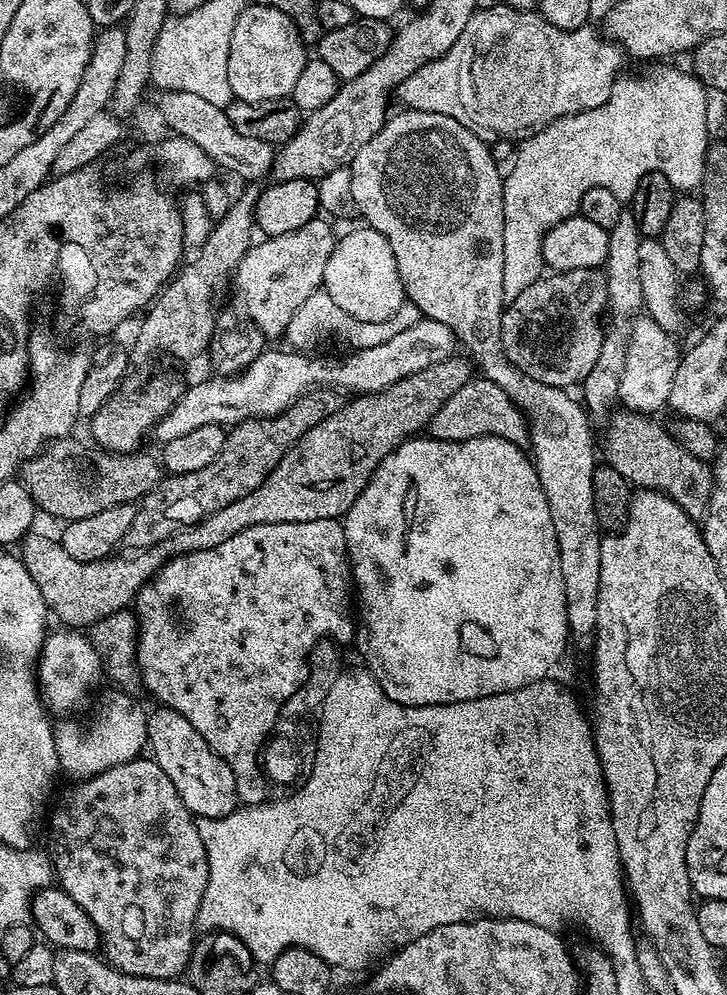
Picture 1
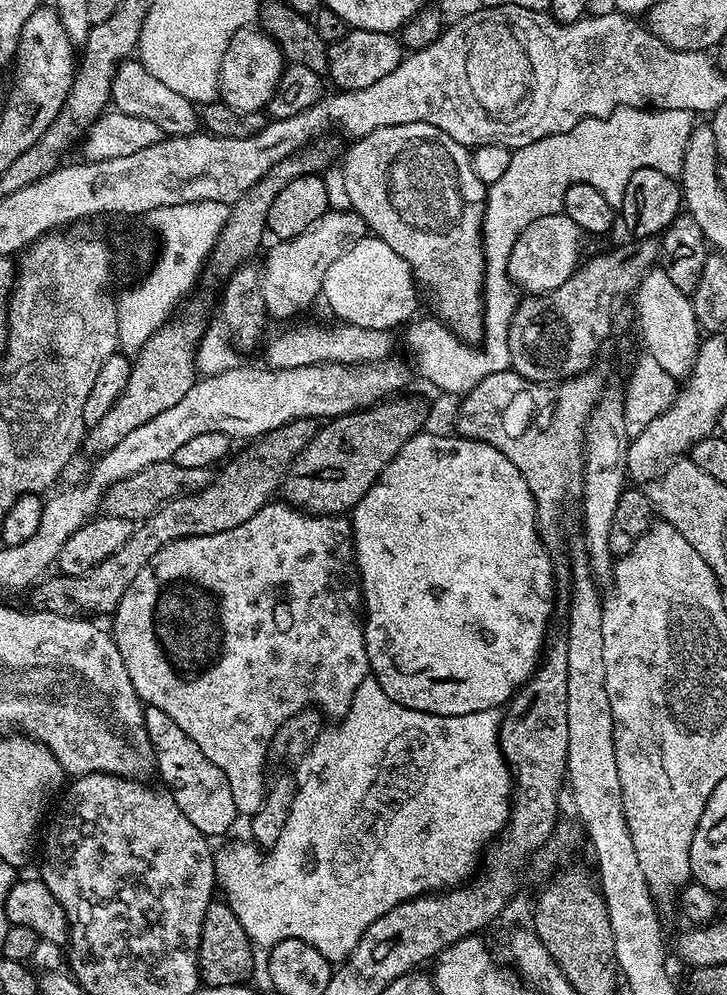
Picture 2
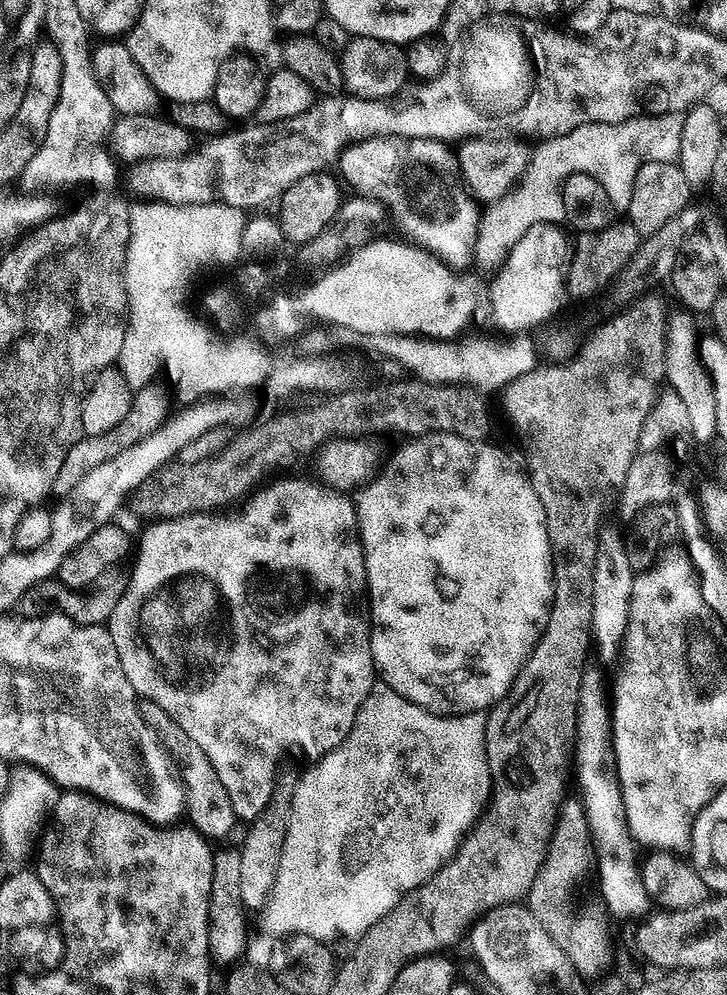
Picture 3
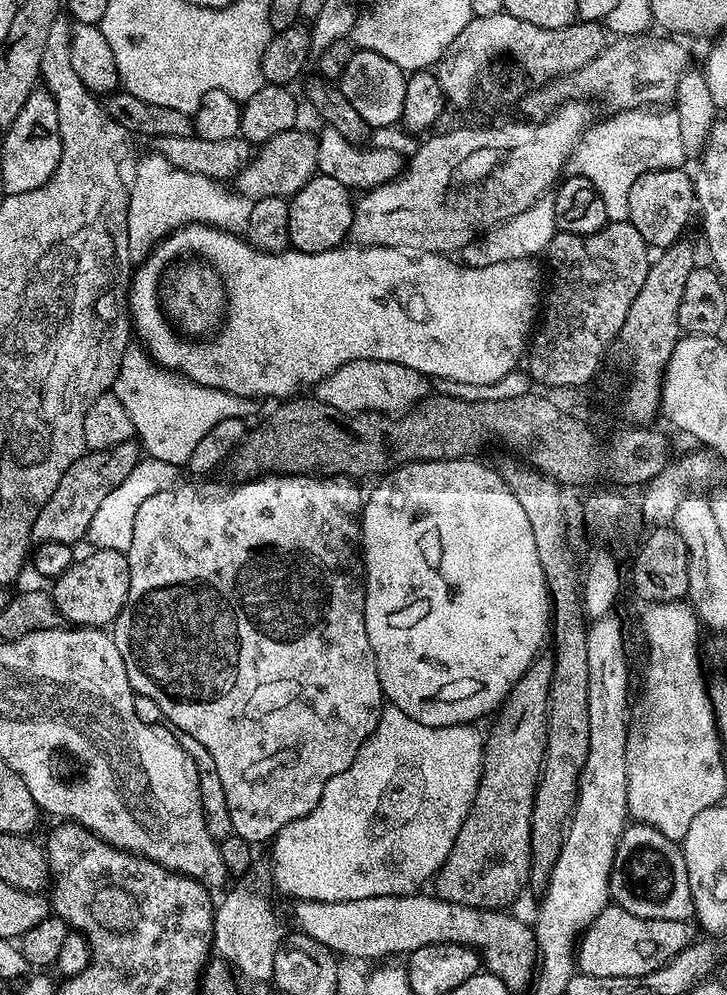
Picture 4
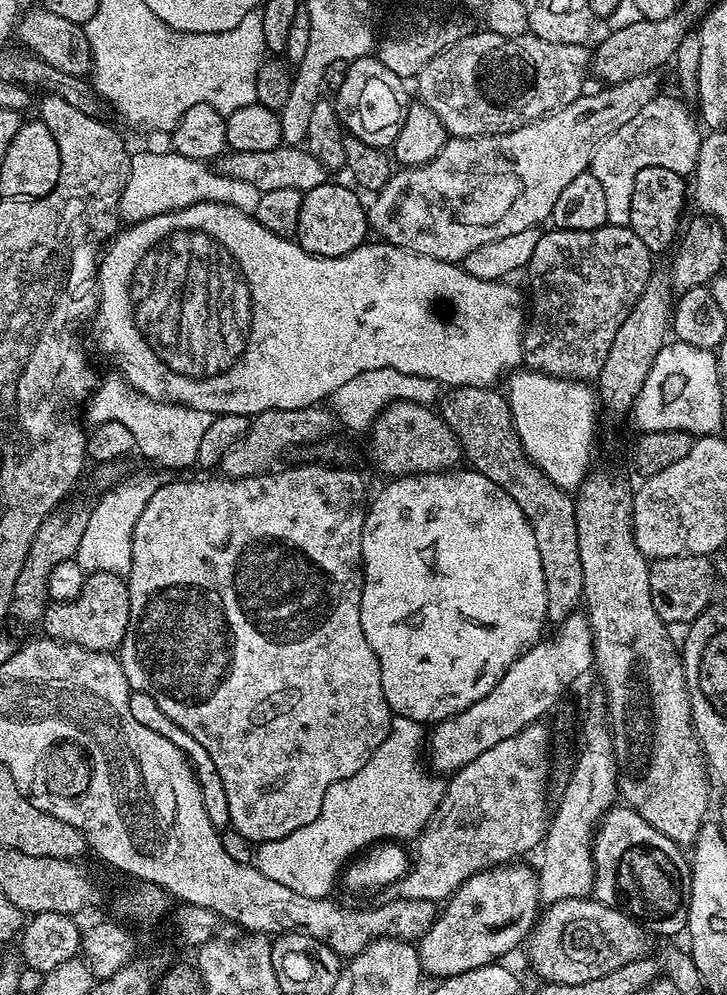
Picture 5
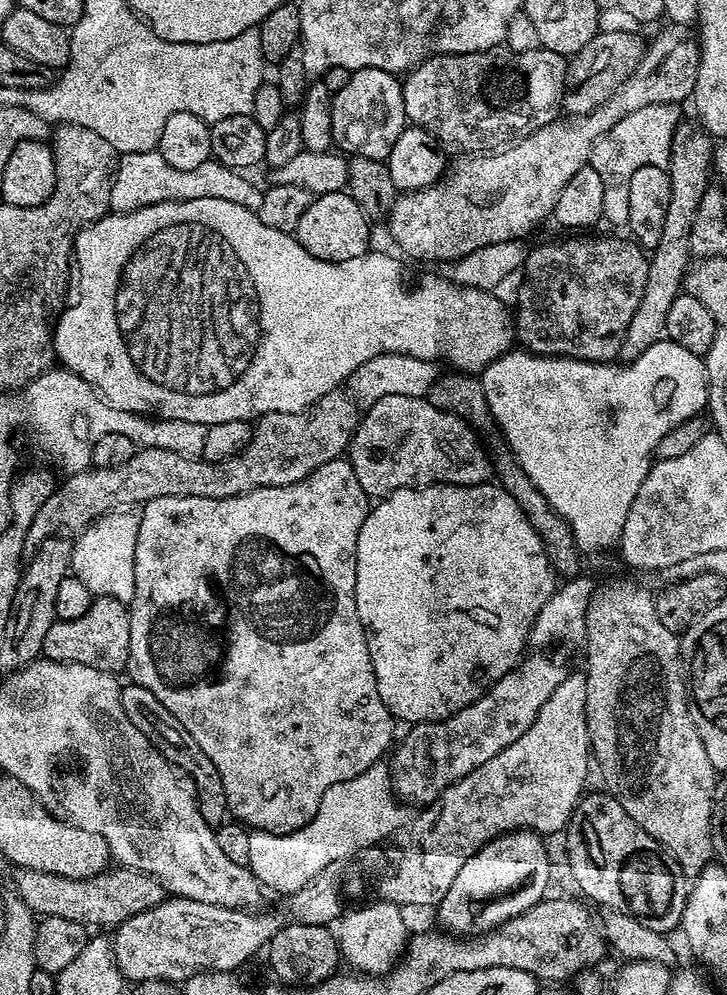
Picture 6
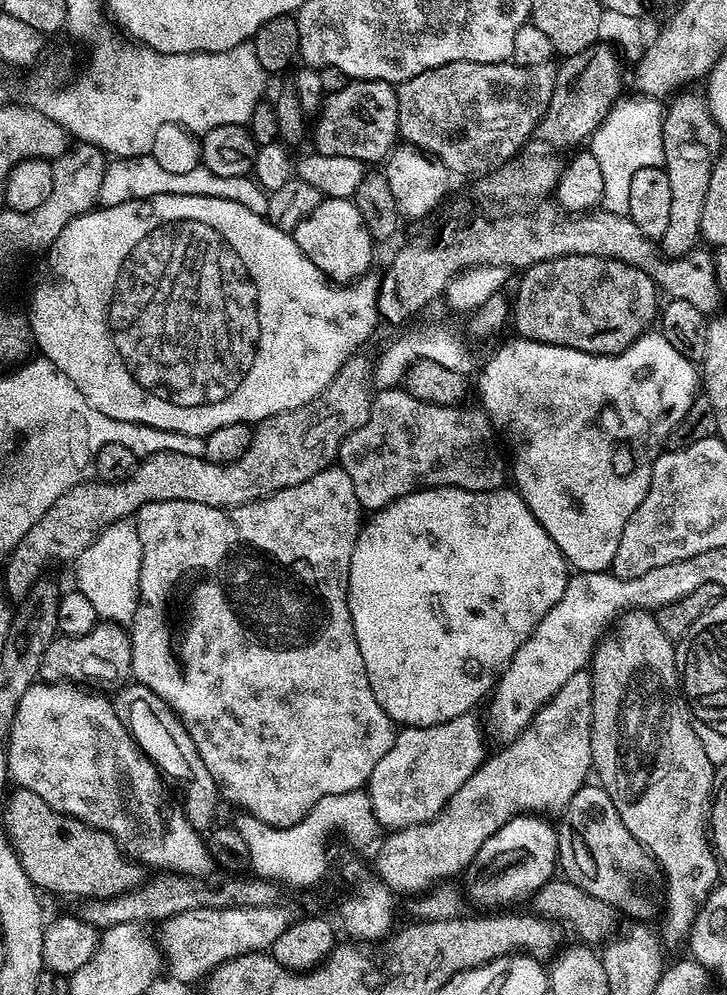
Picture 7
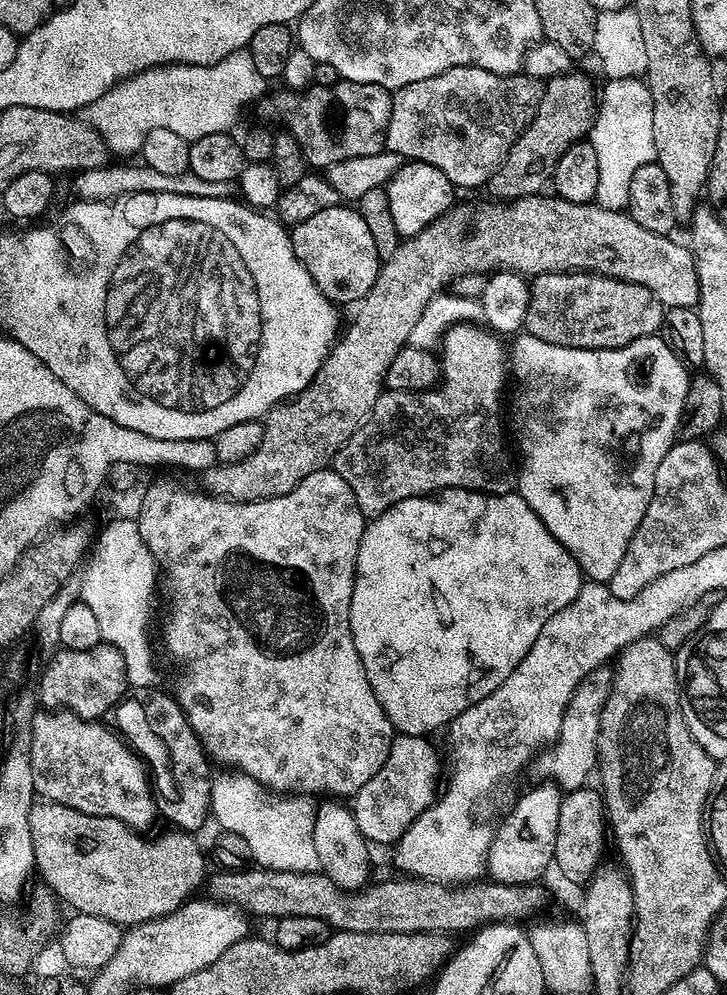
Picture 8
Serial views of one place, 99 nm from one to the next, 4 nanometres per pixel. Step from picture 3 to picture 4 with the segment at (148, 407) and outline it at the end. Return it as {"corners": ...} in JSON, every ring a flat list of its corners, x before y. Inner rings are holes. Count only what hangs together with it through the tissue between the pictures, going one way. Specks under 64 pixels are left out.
{"corners":[[135,439,122,442,122,446,110,446,110,450,85,451,84,455,79,456,70,466,70,470,66,470,66,474,62,474,62,482,58,482,58,490,54,490,54,494,50,494,47,502,40,507,40,513,34,518,33,541,36,544,60,542,73,546,79,545,79,540,83,541,87,537,90,521,94,519,94,513,98,511,99,504,105,500,106,494,110,494,110,490,114,490,114,486,118,486,118,482,124,481,126,474,130,474,130,470,134,470,134,466,141,459,142,449]]}

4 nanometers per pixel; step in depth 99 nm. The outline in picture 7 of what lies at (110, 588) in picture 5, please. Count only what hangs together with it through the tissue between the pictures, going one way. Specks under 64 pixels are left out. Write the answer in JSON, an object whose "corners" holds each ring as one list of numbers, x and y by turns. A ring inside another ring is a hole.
{"corners":[[100,622,94,630,90,630,90,634,57,635,56,639,50,642,50,646,46,646,39,679,44,682,71,682,77,686,95,686,100,690,108,690,104,688,116,690,127,685,131,676,131,635,119,624]]}

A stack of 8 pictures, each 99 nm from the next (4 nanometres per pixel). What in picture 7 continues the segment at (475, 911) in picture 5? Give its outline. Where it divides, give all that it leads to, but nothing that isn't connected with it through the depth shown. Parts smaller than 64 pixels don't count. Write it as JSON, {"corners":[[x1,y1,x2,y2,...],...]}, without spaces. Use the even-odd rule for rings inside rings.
{"corners":[[525,814,515,816,506,826,502,826,478,850,474,864,475,867,484,868,476,876,476,884,480,887,480,892,484,896,493,896,496,900,514,900,524,896,531,897,533,892,537,892,545,882,553,879,554,873,558,868,558,857,556,855,556,834,557,829,552,828,541,817,540,814]]}

